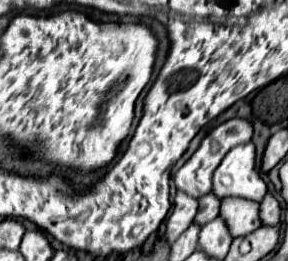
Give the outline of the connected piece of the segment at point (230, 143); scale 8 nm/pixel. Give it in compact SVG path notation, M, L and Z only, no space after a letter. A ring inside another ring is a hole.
M232 118L220 126L216 126L214 130L210 130L206 134L206 138L200 142L198 150L184 162L184 166L174 174L174 184L178 192L186 192L192 194L192 198L200 198L204 194L208 194L212 190L212 174L216 170L216 166L220 164L220 158L224 158L224 154L228 150L232 150L238 144L246 144L252 138L252 124L244 118Z

